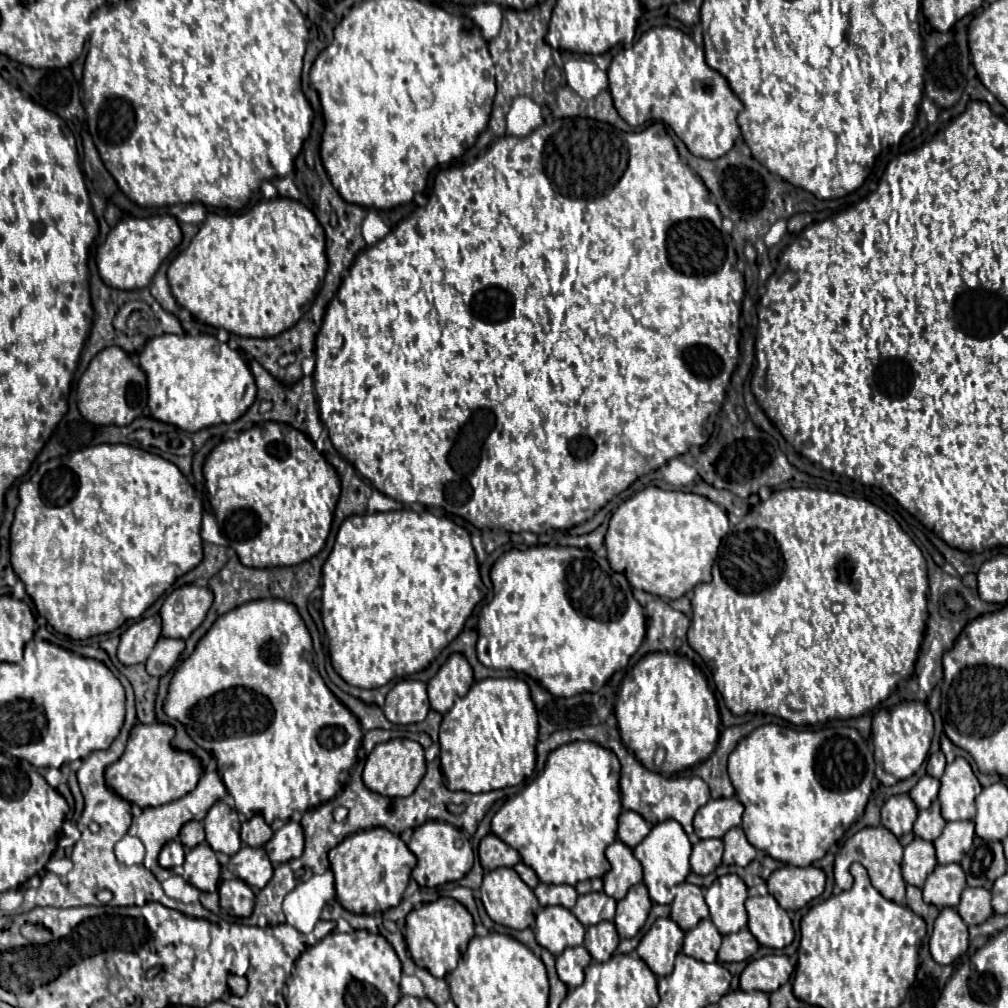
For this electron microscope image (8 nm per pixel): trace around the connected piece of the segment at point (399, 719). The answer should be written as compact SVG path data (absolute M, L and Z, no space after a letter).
M400 680L386 694L384 714L394 724L422 722L430 710L426 684L420 680Z

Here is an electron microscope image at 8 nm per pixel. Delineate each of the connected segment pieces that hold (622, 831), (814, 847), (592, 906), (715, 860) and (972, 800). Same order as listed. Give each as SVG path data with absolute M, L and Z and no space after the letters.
M624 810L618 818L618 838L634 848L640 840L644 840L644 836L650 832L650 824L636 812L632 810Z
M764 724L760 728L756 728L752 734L748 734L744 740L740 740L740 744L734 748L734 752L728 758L728 776L732 780L732 786L736 790L736 798L742 802L744 806L744 816L742 816L742 830L746 832L750 844L762 852L766 852L768 856L772 856L774 860L782 860L794 866L810 866L814 860L820 860L828 848L832 844L836 844L844 832L848 830L850 824L854 824L858 820L858 816L864 814L864 808L868 804L870 792L872 792L872 780L874 780L874 756L872 756L872 748L868 744L866 738L860 736L858 730L854 728L820 728L820 730L792 730L786 726L776 726L776 724Z
M590 892L584 896L578 896L576 906L572 908L572 914L584 922L584 926L592 926L600 920L614 920L616 912L616 900L606 896L604 892Z
M708 838L694 844L690 856L692 870L696 874L710 874L722 862L722 846L720 838Z
M956 758L946 766L940 778L938 800L942 804L944 818L950 820L972 820L976 814L976 798L982 792L978 778L974 776L966 758Z

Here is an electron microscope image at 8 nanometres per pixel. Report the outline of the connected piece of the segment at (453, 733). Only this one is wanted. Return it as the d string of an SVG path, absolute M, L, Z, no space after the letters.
M484 678L444 714L439 729L440 762L450 790L490 792L518 786L534 774L538 712L530 688L520 678Z

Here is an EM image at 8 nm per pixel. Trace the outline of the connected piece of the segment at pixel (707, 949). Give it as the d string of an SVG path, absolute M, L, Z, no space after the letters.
M700 920L700 924L686 932L684 954L702 962L716 962L716 952L720 948L722 934L712 920Z

